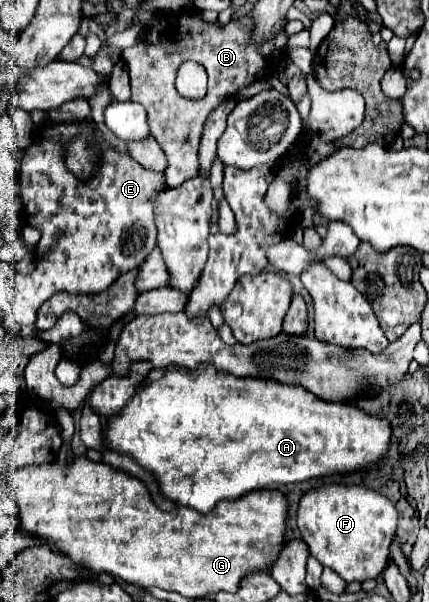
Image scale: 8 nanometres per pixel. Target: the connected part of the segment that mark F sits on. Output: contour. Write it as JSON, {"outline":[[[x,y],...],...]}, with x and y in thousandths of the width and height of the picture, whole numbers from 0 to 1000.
{"outline":[[[762,804],[720,814],[692,850],[692,874],[734,924],[753,940],[781,947],[804,967],[851,967],[879,960],[911,930],[911,900],[925,890],[930,850],[921,837],[883,817],[846,807]]]}

